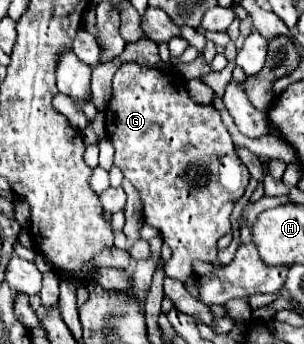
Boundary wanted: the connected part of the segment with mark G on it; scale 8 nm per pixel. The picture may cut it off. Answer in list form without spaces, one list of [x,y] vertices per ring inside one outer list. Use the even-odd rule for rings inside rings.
[[[128,62],[128,64],[122,64],[118,68],[118,72],[114,74],[114,80],[112,80],[112,98],[110,98],[108,106],[106,106],[106,132],[108,132],[108,138],[110,138],[112,146],[114,146],[114,150],[116,150],[114,152],[114,166],[118,166],[122,170],[124,178],[130,180],[134,184],[134,188],[140,192],[140,200],[142,200],[146,224],[150,224],[152,228],[156,228],[160,232],[162,240],[172,248],[172,258],[164,264],[164,272],[170,278],[176,278],[180,282],[186,282],[194,274],[194,260],[216,262],[216,242],[224,234],[230,232],[230,214],[232,214],[232,208],[242,198],[242,194],[244,194],[244,190],[246,190],[246,186],[250,182],[250,172],[242,164],[242,160],[236,156],[234,144],[232,144],[232,136],[226,130],[226,126],[222,124],[218,110],[212,104],[196,104],[196,102],[192,102],[192,98],[186,92],[184,82],[180,78],[172,78],[170,80],[170,72],[162,72],[158,68],[148,68],[148,66],[140,66],[136,62]]]

